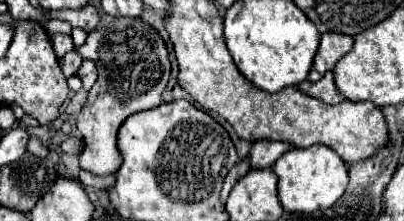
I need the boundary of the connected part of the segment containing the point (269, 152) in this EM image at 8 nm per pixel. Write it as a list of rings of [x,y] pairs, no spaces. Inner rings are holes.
[[[257,141],[257,143],[253,143],[251,153],[249,153],[251,169],[273,167],[273,163],[289,149],[291,149],[291,145],[285,141]]]

